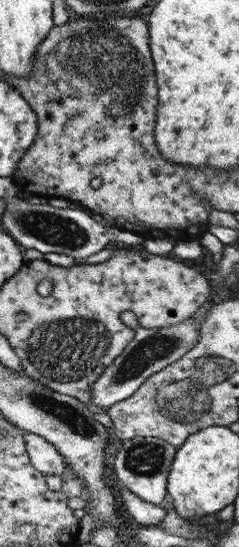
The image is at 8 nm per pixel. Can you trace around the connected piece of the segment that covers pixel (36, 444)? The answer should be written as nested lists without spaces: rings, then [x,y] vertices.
[[[21,430],[21,436],[26,444],[26,454],[29,462],[34,469],[37,469],[42,475],[61,475],[65,459],[58,455],[56,449],[44,441],[39,435],[28,433]]]

